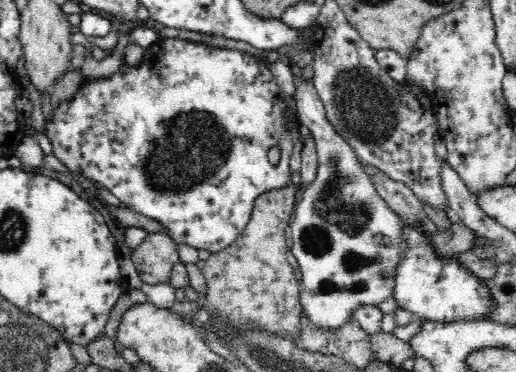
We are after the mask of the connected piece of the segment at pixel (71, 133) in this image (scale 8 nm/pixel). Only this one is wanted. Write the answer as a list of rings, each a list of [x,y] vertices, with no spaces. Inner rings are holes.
[[[161,38],[145,49],[143,59],[137,65],[130,65],[123,61],[116,72],[94,77],[92,82],[84,76],[82,86],[73,94],[72,100],[62,101],[58,106],[54,106],[51,115],[45,117],[43,133],[52,145],[52,155],[72,174],[82,176],[84,180],[89,180],[108,191],[130,210],[162,223],[162,226],[166,227],[166,234],[178,244],[188,244],[194,248],[204,248],[209,253],[215,253],[229,247],[244,232],[252,216],[254,203],[263,193],[291,184],[290,158],[293,147],[286,135],[283,118],[283,112],[290,104],[286,93],[282,92],[274,78],[274,73],[258,56],[180,38]],[[275,145],[280,145],[282,148],[282,158],[278,166],[272,166],[268,159],[268,153]]]

